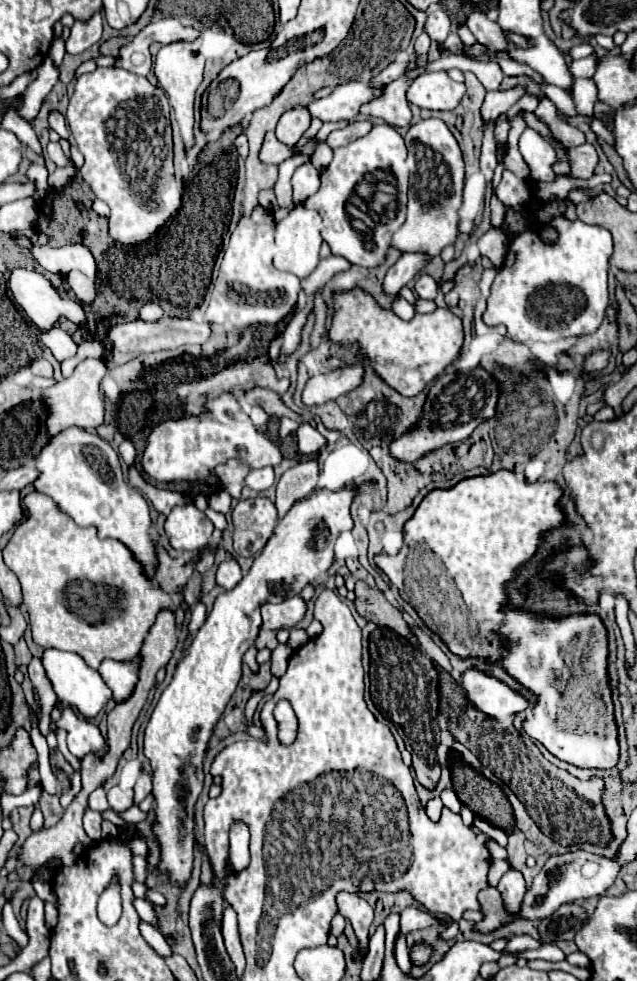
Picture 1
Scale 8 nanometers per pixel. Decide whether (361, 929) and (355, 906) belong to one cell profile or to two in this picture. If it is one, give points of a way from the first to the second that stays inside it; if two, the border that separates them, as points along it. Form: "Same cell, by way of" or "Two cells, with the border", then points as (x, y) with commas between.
Same cell, by way of (359, 928)

